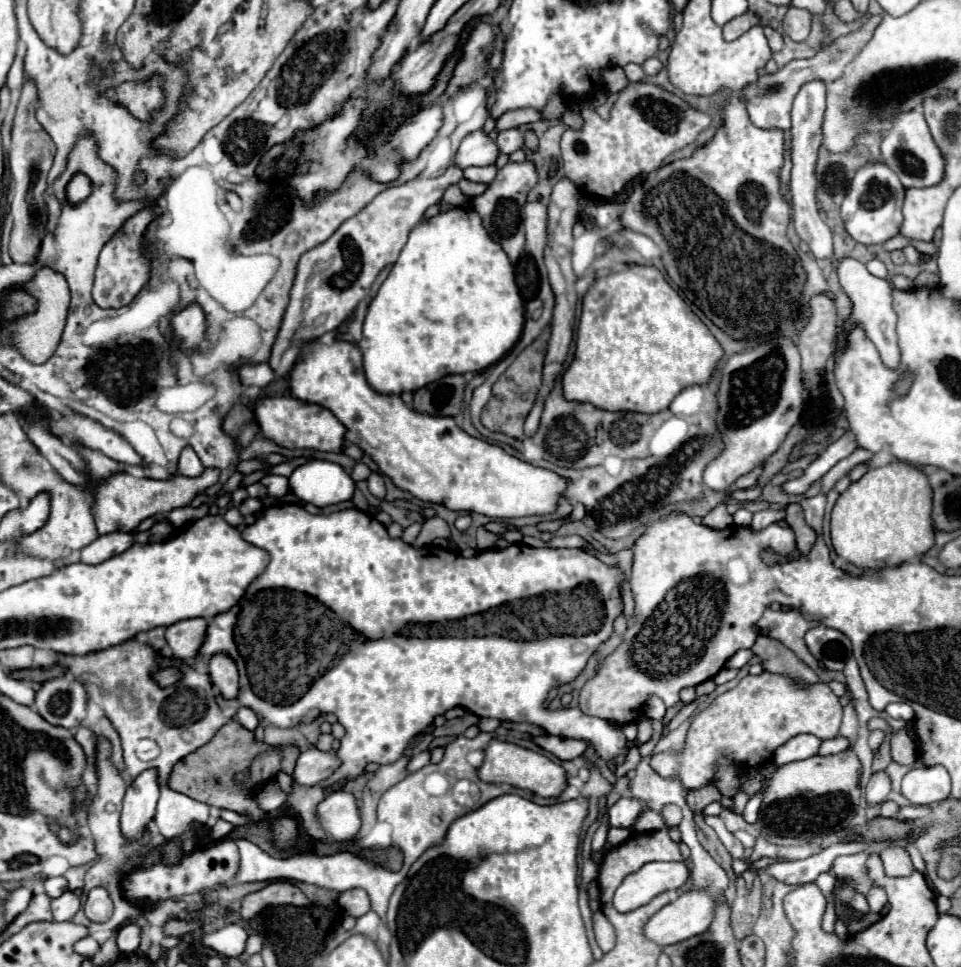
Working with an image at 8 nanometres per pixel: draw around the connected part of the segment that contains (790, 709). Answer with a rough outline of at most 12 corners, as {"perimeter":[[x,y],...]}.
{"perimeter":[[764,670],[716,696],[658,774],[696,790],[728,756],[760,768],[780,744],[836,738],[840,698]]}

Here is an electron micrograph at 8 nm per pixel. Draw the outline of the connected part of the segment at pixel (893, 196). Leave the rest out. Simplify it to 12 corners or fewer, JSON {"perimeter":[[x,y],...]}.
{"perimeter":[[880,162],[854,174],[840,206],[848,234],[900,232],[904,186]]}

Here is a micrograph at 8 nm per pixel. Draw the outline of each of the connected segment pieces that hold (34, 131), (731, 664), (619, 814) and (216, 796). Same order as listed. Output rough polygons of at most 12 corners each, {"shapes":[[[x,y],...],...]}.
{"shapes":[[[28,78],[16,108],[10,258],[32,262],[48,222],[44,190],[56,146],[36,120]],[[738,650],[726,668],[742,668],[752,658],[752,650]],[[620,798],[610,808],[610,826],[632,828],[648,808],[640,798]],[[228,720],[182,758],[170,788],[254,822],[266,812],[246,782],[256,756],[278,750],[294,772],[300,748],[256,742]]]}

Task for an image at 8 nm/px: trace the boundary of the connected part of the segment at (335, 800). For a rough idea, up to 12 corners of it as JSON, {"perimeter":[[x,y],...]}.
{"perimeter":[[330,792],[318,820],[338,842],[356,838],[356,798]]}

